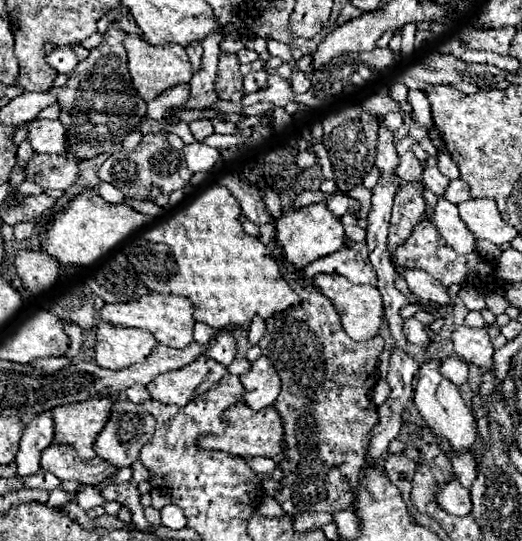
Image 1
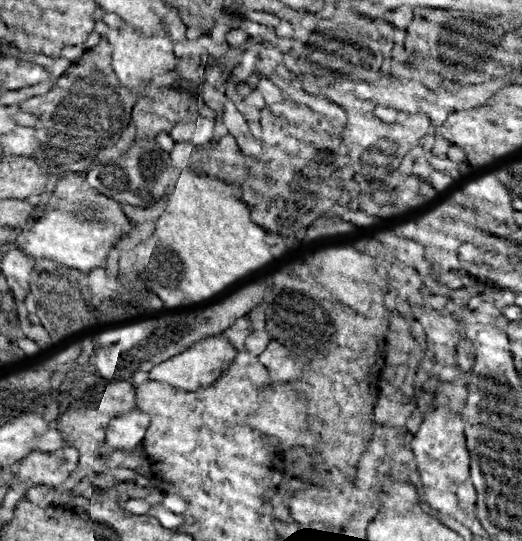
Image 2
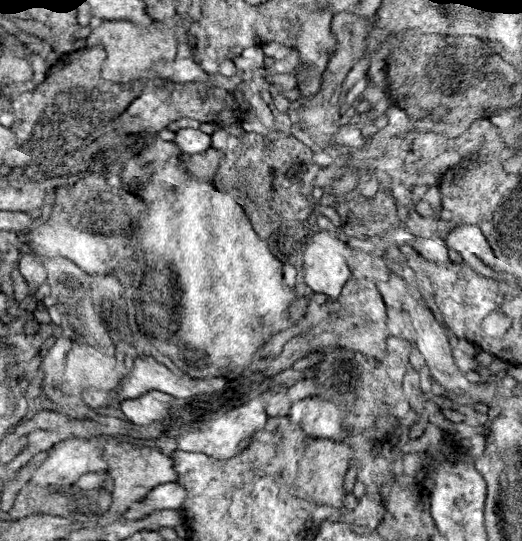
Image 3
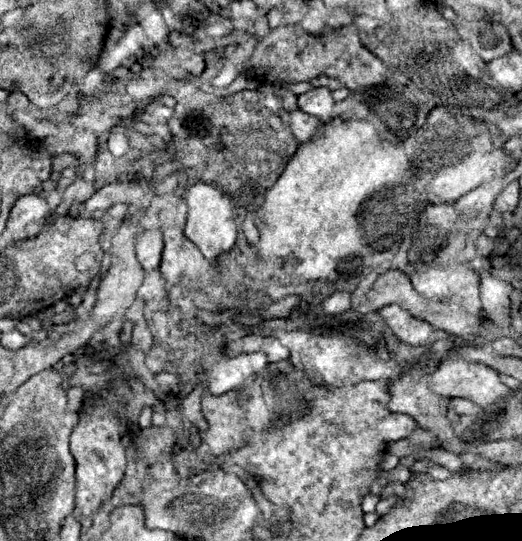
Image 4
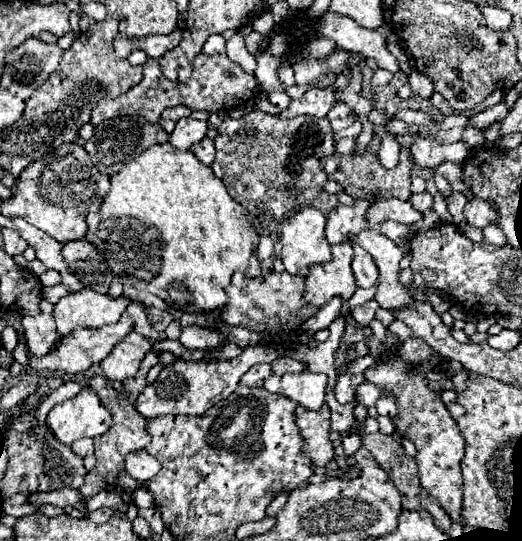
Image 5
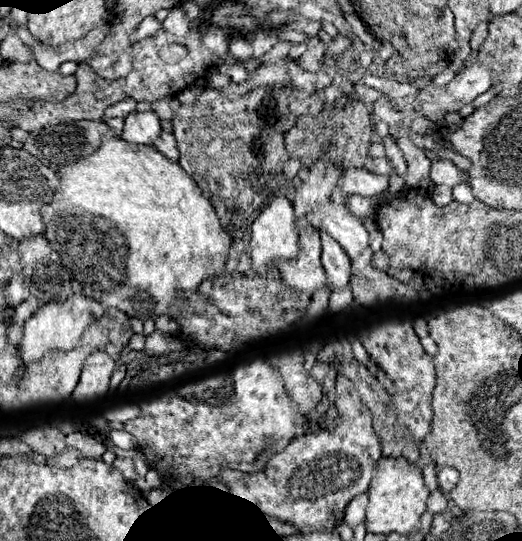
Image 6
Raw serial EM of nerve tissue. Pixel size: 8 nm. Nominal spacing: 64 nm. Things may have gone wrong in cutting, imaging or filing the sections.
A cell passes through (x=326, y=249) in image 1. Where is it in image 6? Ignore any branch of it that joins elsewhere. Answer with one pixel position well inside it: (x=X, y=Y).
(x=277, y=232)

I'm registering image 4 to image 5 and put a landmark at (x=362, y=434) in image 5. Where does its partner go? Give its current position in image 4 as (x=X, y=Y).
(x=171, y=427)

